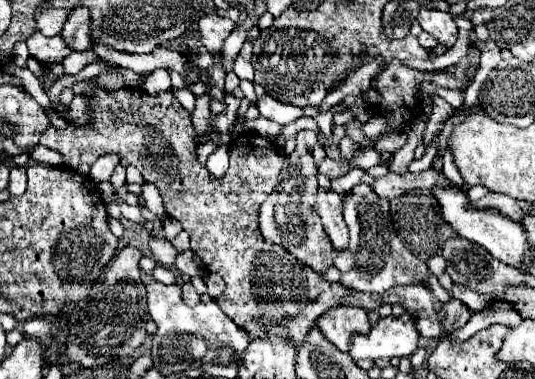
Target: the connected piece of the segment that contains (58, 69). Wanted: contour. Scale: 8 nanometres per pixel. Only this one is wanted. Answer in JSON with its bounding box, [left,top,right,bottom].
[40,63,66,91]

